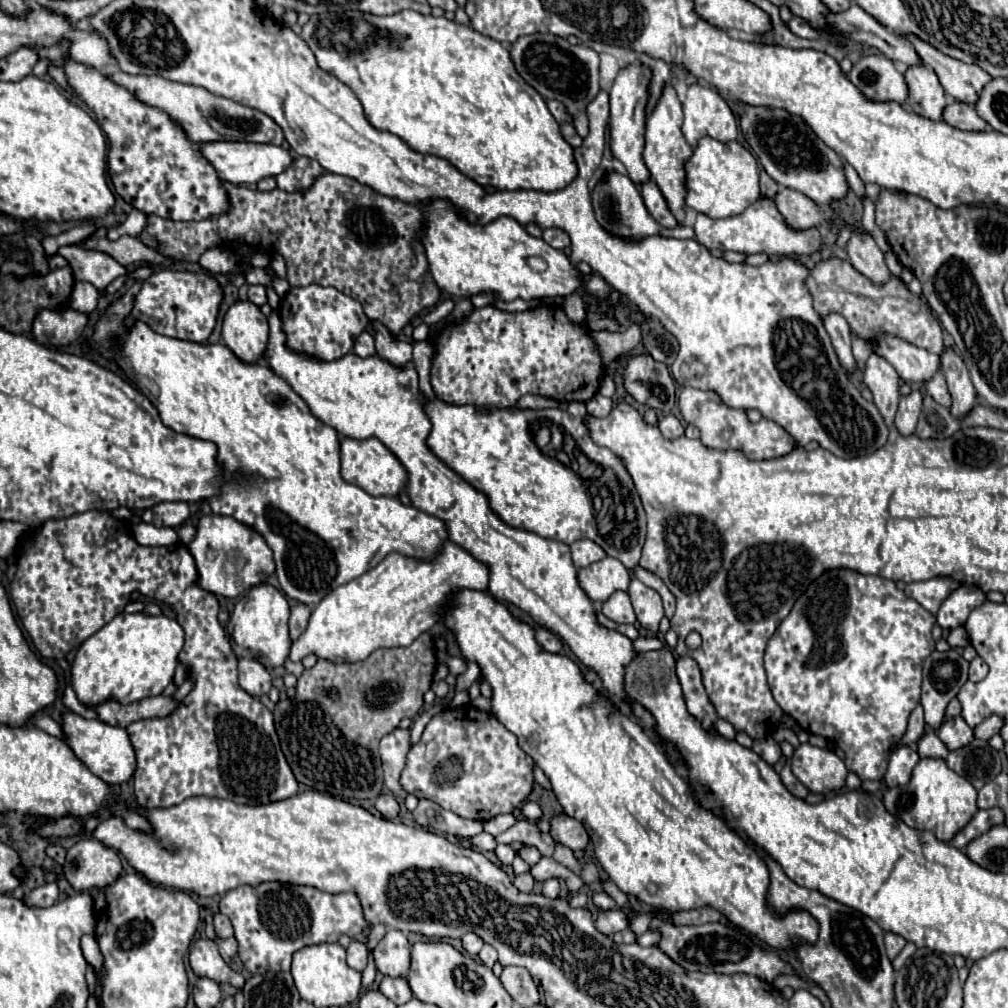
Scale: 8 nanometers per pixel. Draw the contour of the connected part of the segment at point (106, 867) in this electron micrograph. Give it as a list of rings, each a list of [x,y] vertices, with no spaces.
[[[83,838],[73,844],[63,864],[65,878],[79,892],[113,884],[119,878],[121,870],[123,866],[117,850],[105,846],[95,838]]]

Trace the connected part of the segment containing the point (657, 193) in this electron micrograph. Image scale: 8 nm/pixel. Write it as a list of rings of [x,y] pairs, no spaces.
[[[647,180],[645,184],[641,184],[641,196],[643,196],[643,202],[645,202],[649,214],[651,214],[661,226],[667,226],[667,228],[675,228],[675,226],[677,226],[677,220],[675,220],[673,214],[669,212],[667,202],[665,202],[661,190],[657,188],[657,184],[655,184],[653,180]]]

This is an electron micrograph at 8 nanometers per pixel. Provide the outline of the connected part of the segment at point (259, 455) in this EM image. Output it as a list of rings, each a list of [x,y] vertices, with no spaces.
[[[131,288],[131,290],[127,290],[119,300],[115,300],[107,308],[107,314],[95,324],[93,342],[97,344],[99,352],[105,358],[113,358],[125,370],[125,374],[141,388],[143,394],[147,394],[151,398],[151,402],[157,402],[157,410],[161,414],[161,420],[165,422],[165,426],[169,426],[171,430],[175,430],[179,434],[187,434],[187,436],[193,436],[193,438],[209,440],[209,442],[213,442],[217,446],[217,464],[223,470],[223,486],[221,486],[219,494],[215,494],[213,498],[209,498],[209,506],[211,506],[213,514],[231,516],[231,518],[239,520],[241,524],[253,528],[257,534],[261,534],[265,538],[267,546],[273,550],[277,580],[279,580],[283,592],[289,598],[293,598],[297,602],[303,602],[303,604],[315,606],[317,602],[321,602],[321,598],[325,598],[329,594],[329,590],[333,590],[333,588],[337,588],[341,584],[347,584],[347,582],[359,578],[361,574],[365,574],[371,568],[371,560],[373,558],[385,558],[391,552],[399,552],[399,554],[405,554],[409,558],[421,558],[425,562],[431,562],[433,558],[437,558],[441,554],[443,544],[449,538],[445,522],[439,520],[439,518],[435,518],[435,516],[431,516],[431,514],[425,514],[425,512],[417,510],[415,506],[405,506],[399,498],[389,498],[389,496],[375,498],[375,496],[367,494],[365,490],[361,490],[359,486],[345,482],[341,478],[341,472],[339,472],[341,470],[341,466],[339,466],[339,460],[341,460],[341,444],[339,444],[337,430],[333,426],[321,422],[317,416],[313,416],[311,410],[309,410],[309,406],[305,404],[305,400],[297,392],[293,392],[293,388],[283,378],[279,378],[271,368],[267,368],[265,364],[243,364],[241,360],[235,358],[235,354],[225,344],[197,344],[197,342],[185,342],[185,340],[177,340],[177,338],[169,338],[169,336],[155,334],[143,322],[137,322],[133,326],[133,330],[125,334],[121,322],[123,322],[123,318],[129,314],[129,310],[133,306],[133,296],[135,296],[135,290]]]

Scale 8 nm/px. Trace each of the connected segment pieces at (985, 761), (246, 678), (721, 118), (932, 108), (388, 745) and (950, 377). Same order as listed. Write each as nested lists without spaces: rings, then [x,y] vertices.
[[[973,740],[969,746],[949,752],[947,766],[969,780],[977,790],[991,782],[1001,772],[999,752],[987,744],[987,740]]]
[[[239,658],[239,684],[251,696],[263,696],[271,688],[269,670],[255,658]]]
[[[691,84],[687,90],[687,98],[683,102],[683,114],[685,114],[685,122],[683,122],[683,134],[685,140],[691,146],[697,146],[697,142],[705,136],[709,138],[717,138],[719,142],[731,142],[737,138],[739,128],[737,128],[737,120],[731,112],[731,108],[727,106],[727,102],[711,88],[705,88],[703,84]]]
[[[911,66],[905,72],[905,80],[909,84],[909,106],[915,114],[921,114],[929,120],[941,120],[941,114],[947,106],[947,96],[937,82],[937,74],[933,74],[927,66]]]
[[[393,730],[391,734],[381,738],[381,760],[383,760],[383,772],[385,772],[385,786],[395,794],[395,796],[405,796],[401,784],[399,784],[399,776],[401,770],[405,768],[405,760],[407,760],[407,752],[411,748],[411,730]]]
[[[945,348],[945,352],[941,354],[941,372],[945,374],[951,394],[951,414],[957,420],[963,420],[977,402],[977,394],[969,378],[967,366],[951,348]]]

